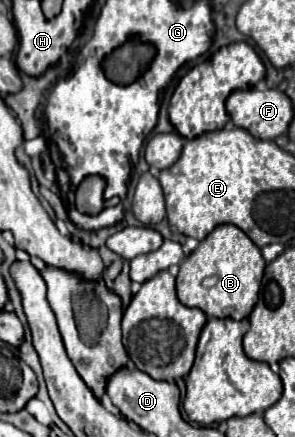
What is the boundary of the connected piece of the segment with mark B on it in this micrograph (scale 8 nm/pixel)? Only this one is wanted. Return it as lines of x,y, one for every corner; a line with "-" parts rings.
219,225
213,229
199,247
181,261
177,275
177,297
187,307
197,307
207,317
231,317
245,319
257,299
261,277
265,269
261,249
235,225

